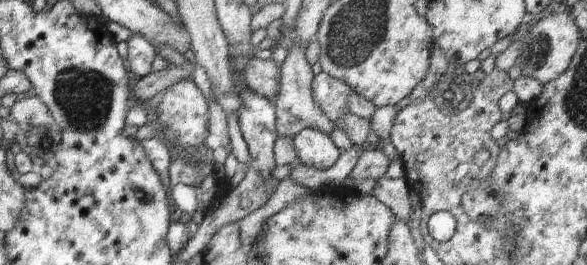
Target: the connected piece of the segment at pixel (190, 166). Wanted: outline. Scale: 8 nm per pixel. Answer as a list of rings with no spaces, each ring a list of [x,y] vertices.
[[[192,78],[178,81],[165,90],[165,95],[157,109],[152,112],[150,120],[134,135],[138,141],[152,137],[160,137],[166,141],[171,151],[169,175],[170,183],[173,185],[185,184],[198,187],[204,178],[212,173],[212,165],[205,165],[203,160],[205,139],[209,134],[207,105],[205,95],[197,88]]]

